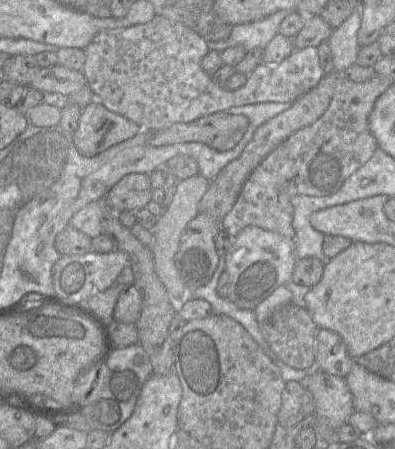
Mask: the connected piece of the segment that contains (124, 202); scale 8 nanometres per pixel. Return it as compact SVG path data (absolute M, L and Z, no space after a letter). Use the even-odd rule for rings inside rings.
M131 173L121 178L105 196L112 212L137 212L147 206L151 199L151 184L148 174Z

